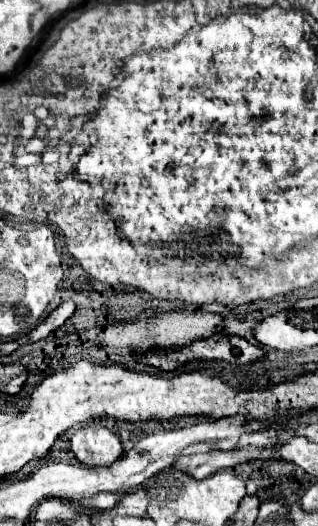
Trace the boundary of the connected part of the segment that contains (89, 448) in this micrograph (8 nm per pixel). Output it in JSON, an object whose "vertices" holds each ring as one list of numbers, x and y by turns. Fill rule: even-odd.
{"vertices":[[88,425,72,433,72,451,88,467,106,467,122,457,120,439,102,425]]}

